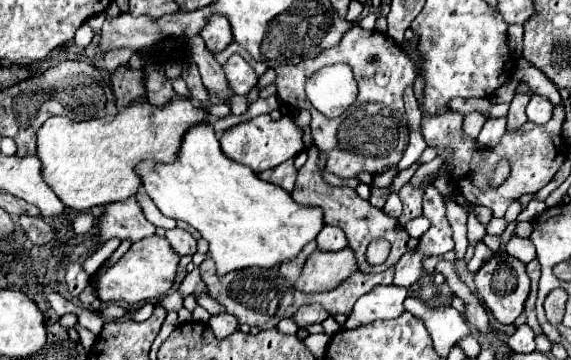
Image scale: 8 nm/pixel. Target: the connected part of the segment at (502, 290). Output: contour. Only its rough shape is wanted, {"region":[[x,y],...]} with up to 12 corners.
{"region":[[502,253],[474,275],[496,321],[514,323],[530,293],[526,265]]}

